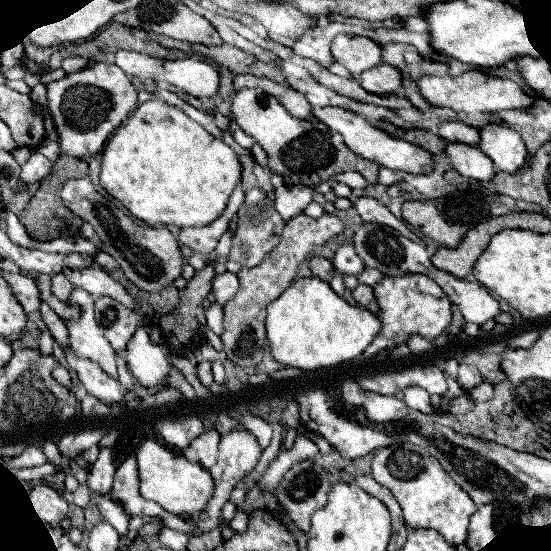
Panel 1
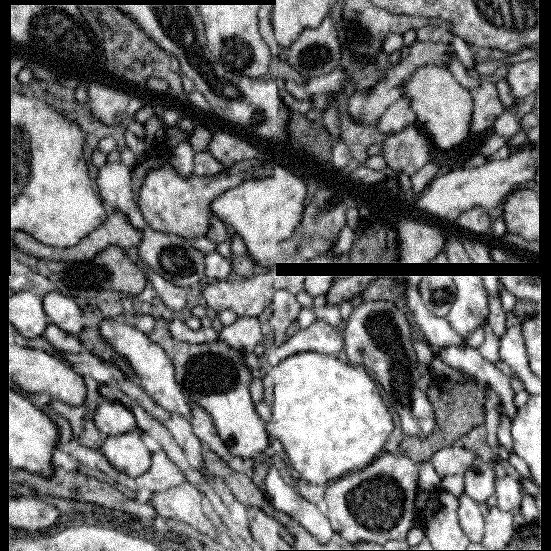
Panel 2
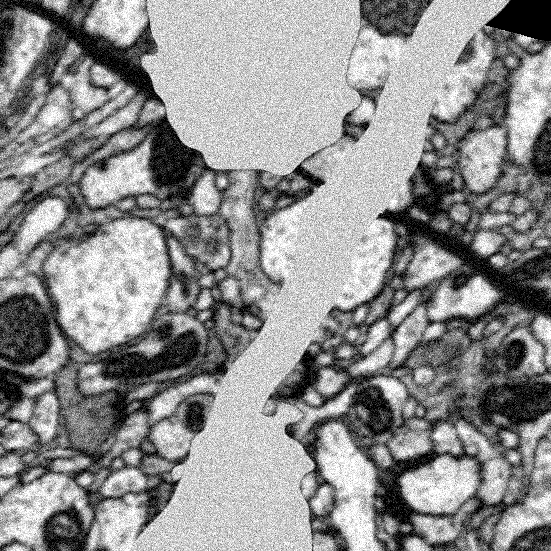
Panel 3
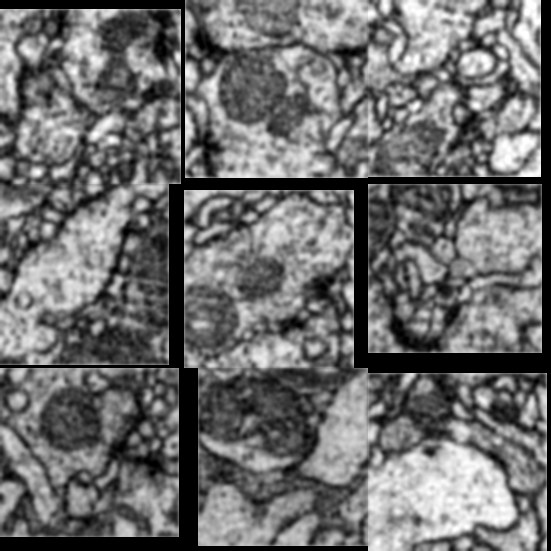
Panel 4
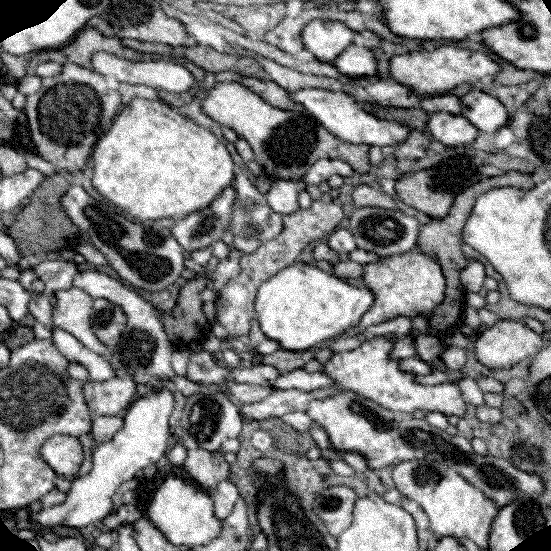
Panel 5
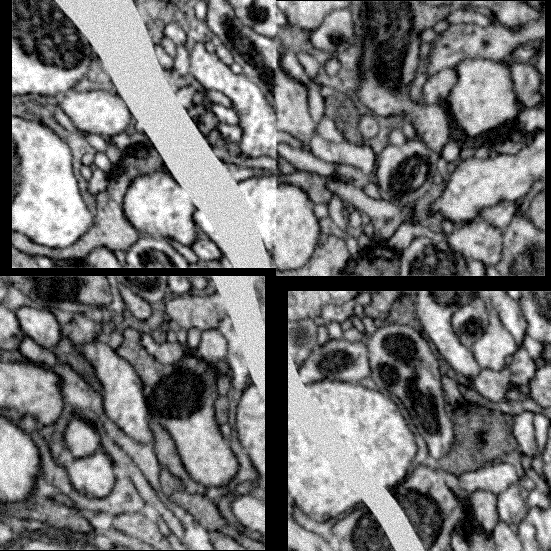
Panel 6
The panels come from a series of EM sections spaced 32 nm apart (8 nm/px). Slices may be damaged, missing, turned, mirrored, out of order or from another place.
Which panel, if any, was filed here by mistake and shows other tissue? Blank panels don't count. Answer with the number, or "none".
4

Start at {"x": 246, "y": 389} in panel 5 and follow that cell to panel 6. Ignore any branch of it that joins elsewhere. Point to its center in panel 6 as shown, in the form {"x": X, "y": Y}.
{"x": 354, "y": 177}

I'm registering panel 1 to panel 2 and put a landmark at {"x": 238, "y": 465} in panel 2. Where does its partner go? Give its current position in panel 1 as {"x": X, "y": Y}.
{"x": 245, "y": 80}

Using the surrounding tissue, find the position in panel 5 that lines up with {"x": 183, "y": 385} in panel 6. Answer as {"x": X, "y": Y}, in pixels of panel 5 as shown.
{"x": 289, "y": 153}

